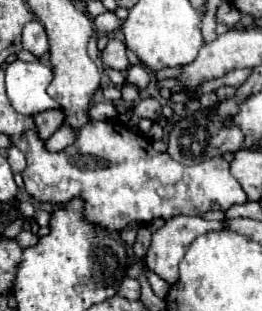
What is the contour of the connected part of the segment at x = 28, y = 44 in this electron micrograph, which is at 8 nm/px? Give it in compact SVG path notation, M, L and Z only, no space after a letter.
M36 19L30 21L24 31L22 31L22 47L28 49L30 53L34 53L36 57L42 57L48 51L48 37L46 31L42 27L42 23L38 23Z

